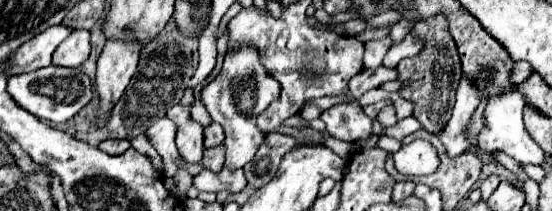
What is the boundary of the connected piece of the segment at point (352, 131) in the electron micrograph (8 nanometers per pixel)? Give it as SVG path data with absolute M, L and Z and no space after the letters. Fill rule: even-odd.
M357 100L341 102L321 114L321 120L327 124L327 132L339 140L355 142L371 134L371 118L363 112Z

